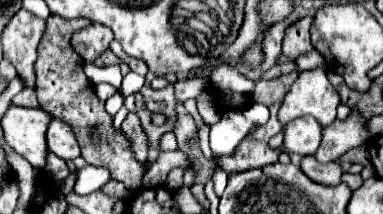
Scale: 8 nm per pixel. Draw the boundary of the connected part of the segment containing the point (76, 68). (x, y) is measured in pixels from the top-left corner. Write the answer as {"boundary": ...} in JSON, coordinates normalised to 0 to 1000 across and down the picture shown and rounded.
{"boundary":[[[154,75],[123,84],[123,140],[102,206],[102,262],[91,290],[91,421],[102,458],[102,495],[123,514],[138,551],[154,551],[191,589],[191,617],[211,682],[211,729],[238,776],[274,776],[290,804],[295,841],[326,860],[326,879],[368,879],[368,832],[384,794],[373,757],[352,738],[342,710],[342,664],[321,636],[316,607],[295,598],[295,542],[279,533],[274,486],[243,430],[243,393],[227,374],[217,336],[211,262],[185,224],[185,159],[222,131],[232,112],[227,84],[164,93]]]}

